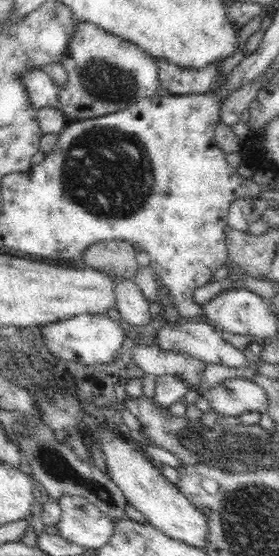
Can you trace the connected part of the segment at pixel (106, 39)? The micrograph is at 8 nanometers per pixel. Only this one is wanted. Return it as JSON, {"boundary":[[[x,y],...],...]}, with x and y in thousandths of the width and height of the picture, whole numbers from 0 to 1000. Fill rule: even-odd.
{"boundary":[[[269,38],[254,65],[258,79],[219,101],[219,119],[244,137],[240,151],[204,153],[229,207],[283,216],[348,212],[448,198],[495,180],[570,165],[563,110],[498,83],[312,40]]]}

